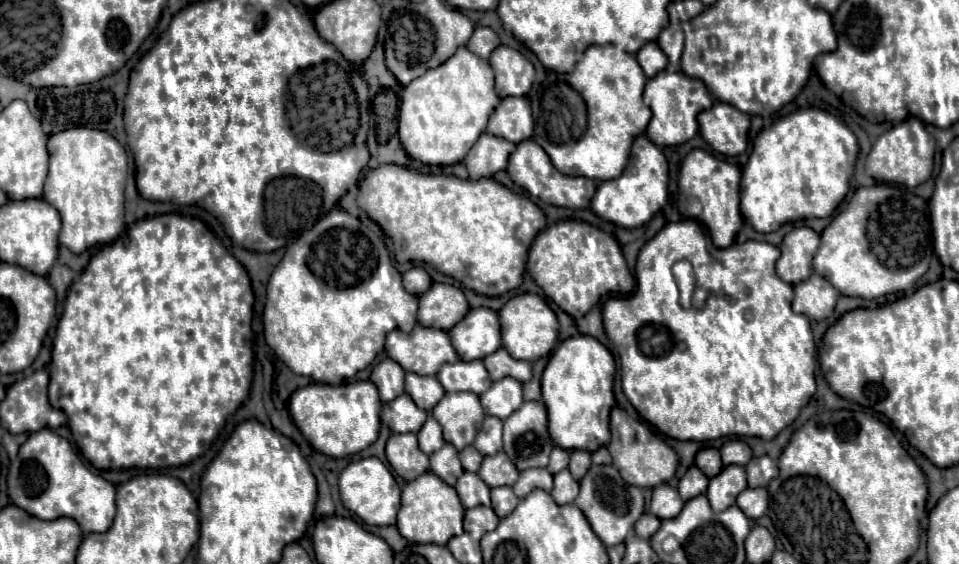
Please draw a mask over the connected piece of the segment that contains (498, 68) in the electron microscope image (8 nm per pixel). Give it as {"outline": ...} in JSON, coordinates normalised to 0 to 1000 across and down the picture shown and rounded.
{"outline":[[[528,80],[517,83],[511,98],[511,115],[517,129],[517,165],[519,172],[530,168],[551,168],[557,147],[557,115],[538,87]]]}

